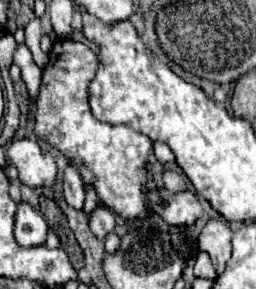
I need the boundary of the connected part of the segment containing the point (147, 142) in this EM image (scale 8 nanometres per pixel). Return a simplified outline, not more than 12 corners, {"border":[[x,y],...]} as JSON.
{"border":[[53,42],[35,134],[127,222],[151,214],[153,140],[95,120],[97,54]]}

